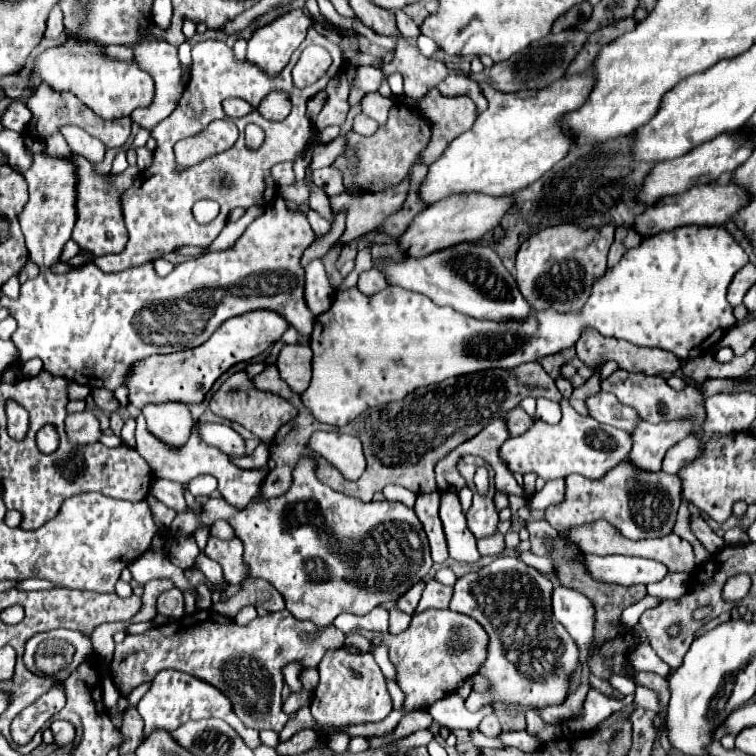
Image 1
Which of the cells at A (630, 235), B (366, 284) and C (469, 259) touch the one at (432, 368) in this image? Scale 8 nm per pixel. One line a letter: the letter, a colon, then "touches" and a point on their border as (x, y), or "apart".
A: touches (623, 254)
B: touches (372, 293)
C: touches (455, 308)

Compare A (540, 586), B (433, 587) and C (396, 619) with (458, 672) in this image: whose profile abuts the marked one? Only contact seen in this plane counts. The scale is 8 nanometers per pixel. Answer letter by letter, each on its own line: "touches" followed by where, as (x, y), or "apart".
A: touches (482, 628)
B: touches (432, 607)
C: touches (405, 628)

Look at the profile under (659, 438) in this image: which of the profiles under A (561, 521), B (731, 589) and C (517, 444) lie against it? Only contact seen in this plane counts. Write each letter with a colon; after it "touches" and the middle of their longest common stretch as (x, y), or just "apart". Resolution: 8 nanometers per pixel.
A: touches (639, 470)
B: apart
C: touches (631, 441)

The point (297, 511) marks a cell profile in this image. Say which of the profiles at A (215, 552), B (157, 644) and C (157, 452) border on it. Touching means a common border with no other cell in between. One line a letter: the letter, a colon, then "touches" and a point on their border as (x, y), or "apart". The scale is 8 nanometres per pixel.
A: touches (243, 554)
B: touches (301, 619)
C: touches (235, 506)

